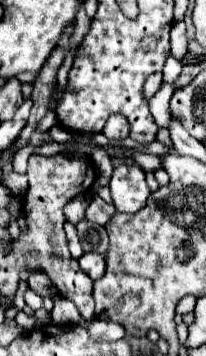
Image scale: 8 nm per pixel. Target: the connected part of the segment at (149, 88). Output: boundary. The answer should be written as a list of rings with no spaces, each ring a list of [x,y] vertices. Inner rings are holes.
[[[156,72],[148,76],[143,85],[143,94],[147,102],[149,102],[149,100],[159,90],[161,83],[162,83],[162,72]]]

